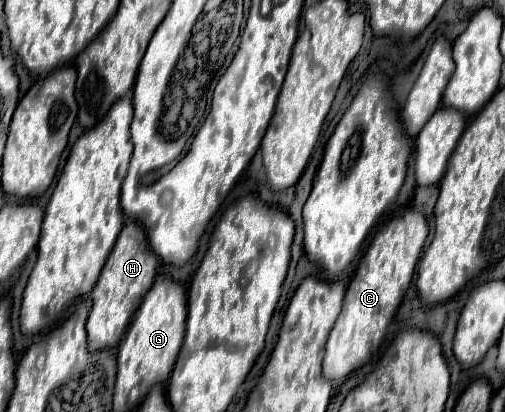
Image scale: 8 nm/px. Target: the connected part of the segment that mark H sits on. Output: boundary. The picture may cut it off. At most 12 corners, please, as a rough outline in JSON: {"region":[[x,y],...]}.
{"region":[[128,221],[92,289],[90,351],[116,349],[158,259]]}

